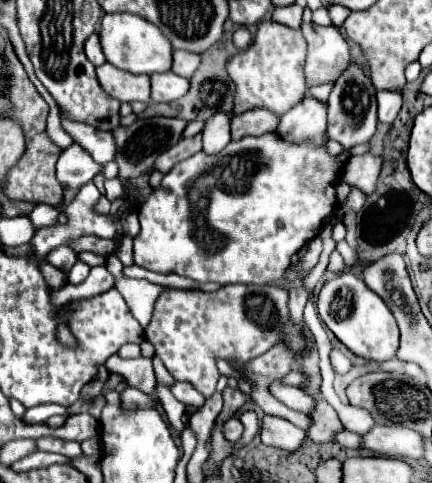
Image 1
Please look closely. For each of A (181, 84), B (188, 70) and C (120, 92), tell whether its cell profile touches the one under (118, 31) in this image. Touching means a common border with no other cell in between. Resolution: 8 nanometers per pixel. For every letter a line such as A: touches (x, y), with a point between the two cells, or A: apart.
A: touches (161, 72)
B: touches (172, 60)
C: touches (125, 70)

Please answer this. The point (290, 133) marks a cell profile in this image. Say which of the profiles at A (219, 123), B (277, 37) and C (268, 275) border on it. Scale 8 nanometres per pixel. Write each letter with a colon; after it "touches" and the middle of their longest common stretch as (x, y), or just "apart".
A: apart
B: touches (294, 105)
C: touches (298, 142)

